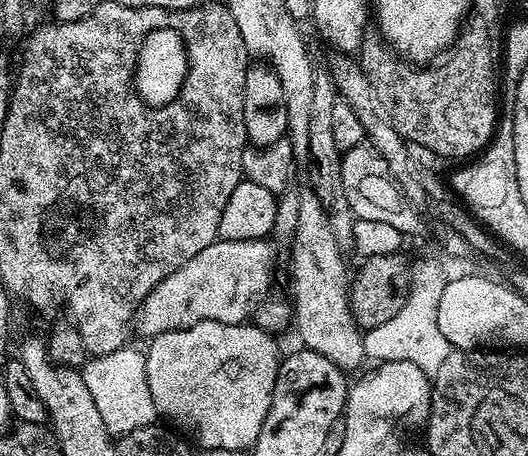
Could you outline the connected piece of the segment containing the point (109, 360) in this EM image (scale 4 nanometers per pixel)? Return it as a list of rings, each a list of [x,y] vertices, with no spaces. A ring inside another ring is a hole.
[[[132,345],[120,347],[115,353],[86,358],[80,372],[87,389],[91,389],[91,397],[95,397],[95,409],[99,409],[110,436],[120,437],[136,427],[148,427],[158,418],[155,405],[151,401],[151,389],[147,389],[145,356],[140,350],[137,352]]]

